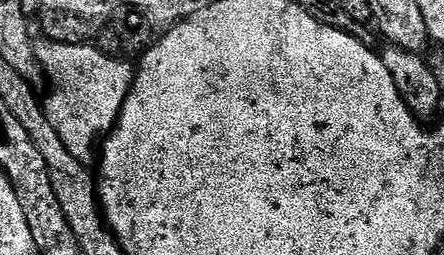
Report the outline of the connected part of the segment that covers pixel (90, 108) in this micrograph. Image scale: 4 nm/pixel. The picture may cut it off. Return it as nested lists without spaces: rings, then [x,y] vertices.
[[[39,40],[35,44],[35,55],[43,66],[49,86],[51,82],[51,95],[45,98],[49,124],[57,128],[61,144],[69,148],[75,159],[84,164],[94,163],[101,143],[118,123],[131,84],[135,81],[132,63],[111,58],[98,45],[78,42]]]

